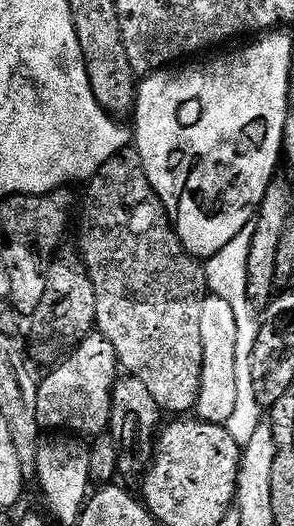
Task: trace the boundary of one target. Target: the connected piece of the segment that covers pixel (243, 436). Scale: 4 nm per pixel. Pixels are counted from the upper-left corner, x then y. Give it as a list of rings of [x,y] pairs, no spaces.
[[[252,222],[238,234],[221,252],[208,259],[205,264],[207,271],[208,291],[217,298],[227,300],[233,308],[233,314],[237,321],[237,345],[236,345],[236,407],[233,408],[233,416],[225,423],[227,431],[234,442],[241,448],[249,444],[254,437],[257,428],[263,421],[263,408],[257,404],[253,389],[253,348],[256,347],[259,335],[260,321],[257,320],[258,309],[247,299],[248,262],[249,251],[253,244],[253,235],[256,226]]]

